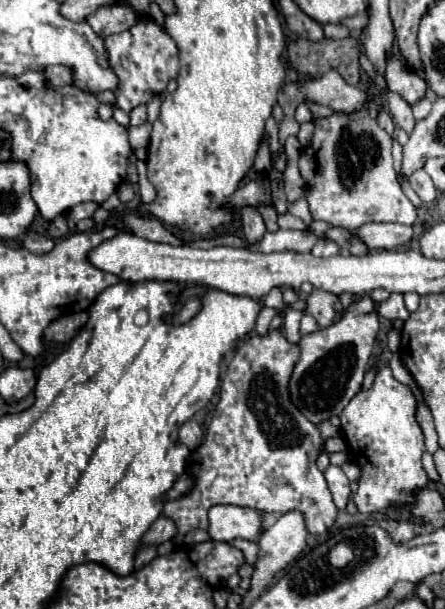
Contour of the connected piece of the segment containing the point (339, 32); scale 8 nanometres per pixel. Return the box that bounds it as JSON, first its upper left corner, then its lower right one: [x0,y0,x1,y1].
[323,24,349,38]

